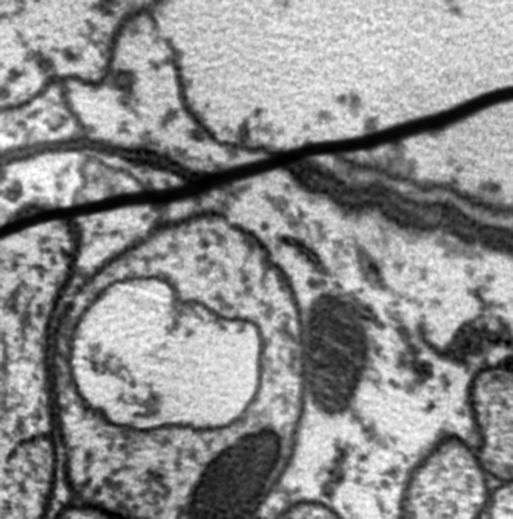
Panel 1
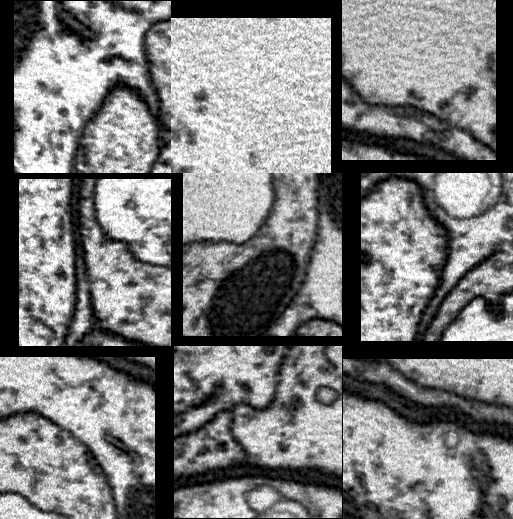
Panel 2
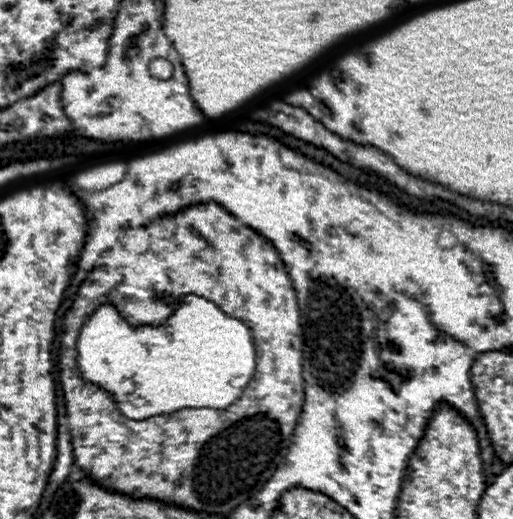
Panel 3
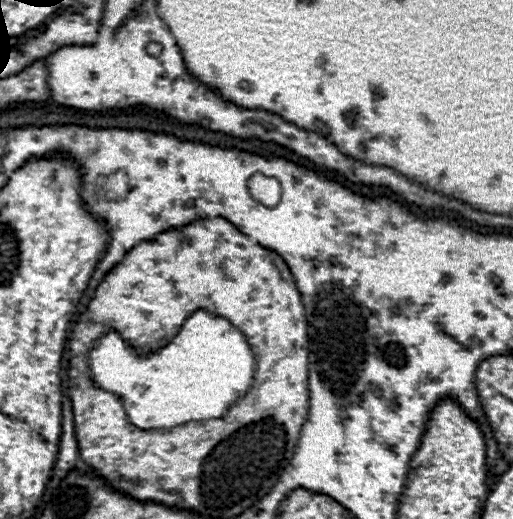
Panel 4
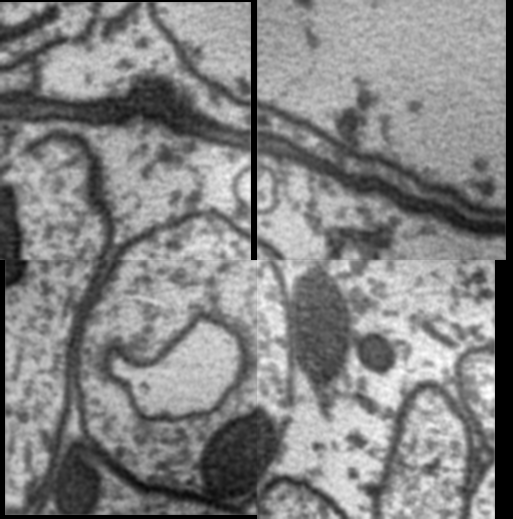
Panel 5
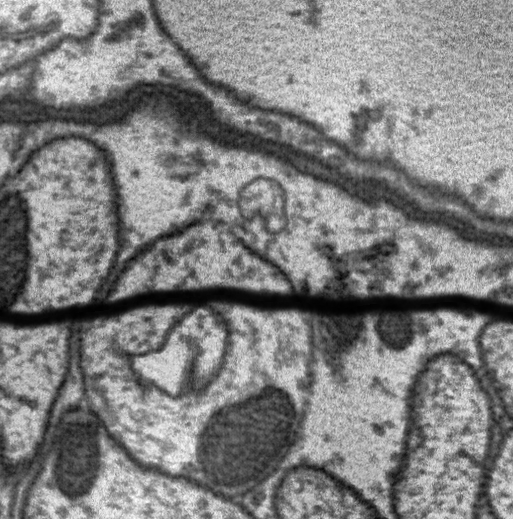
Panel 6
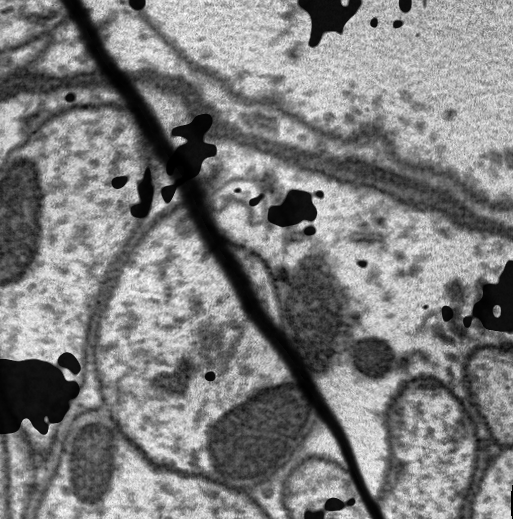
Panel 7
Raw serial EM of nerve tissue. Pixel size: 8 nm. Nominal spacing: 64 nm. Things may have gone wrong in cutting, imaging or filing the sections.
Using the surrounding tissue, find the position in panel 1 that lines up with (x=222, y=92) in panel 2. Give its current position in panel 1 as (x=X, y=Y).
(x=409, y=91)

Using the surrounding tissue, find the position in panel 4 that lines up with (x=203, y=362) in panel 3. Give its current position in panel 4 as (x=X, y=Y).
(x=207, y=373)

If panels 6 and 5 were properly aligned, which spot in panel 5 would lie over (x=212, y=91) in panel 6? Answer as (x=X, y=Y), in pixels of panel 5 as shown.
(x=207, y=78)

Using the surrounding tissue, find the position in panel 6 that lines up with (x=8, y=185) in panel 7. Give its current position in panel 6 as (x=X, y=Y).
(x=2, y=207)

